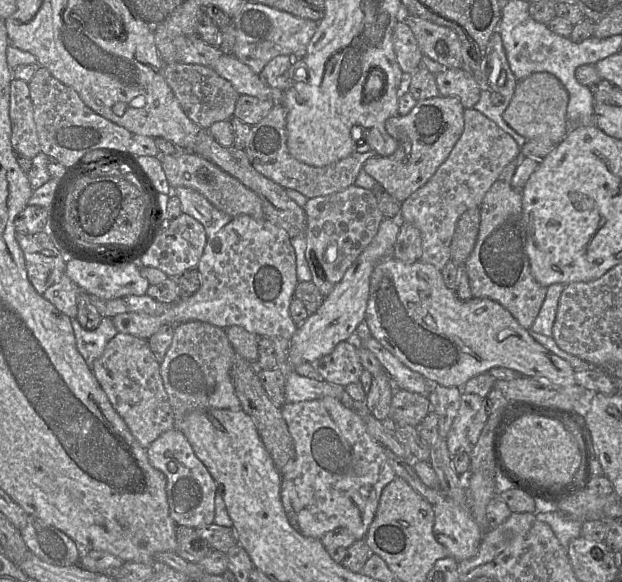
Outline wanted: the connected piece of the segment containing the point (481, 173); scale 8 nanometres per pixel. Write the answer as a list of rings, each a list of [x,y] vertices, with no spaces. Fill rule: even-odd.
[[[465,109],[464,130],[447,160],[438,168],[429,181],[412,193],[403,203],[400,220],[416,227],[422,238],[422,255],[419,260],[435,266],[439,271],[450,261],[451,243],[460,216],[471,208],[480,208],[483,198],[503,169],[511,162],[519,160],[520,147],[495,122],[480,111]]]

